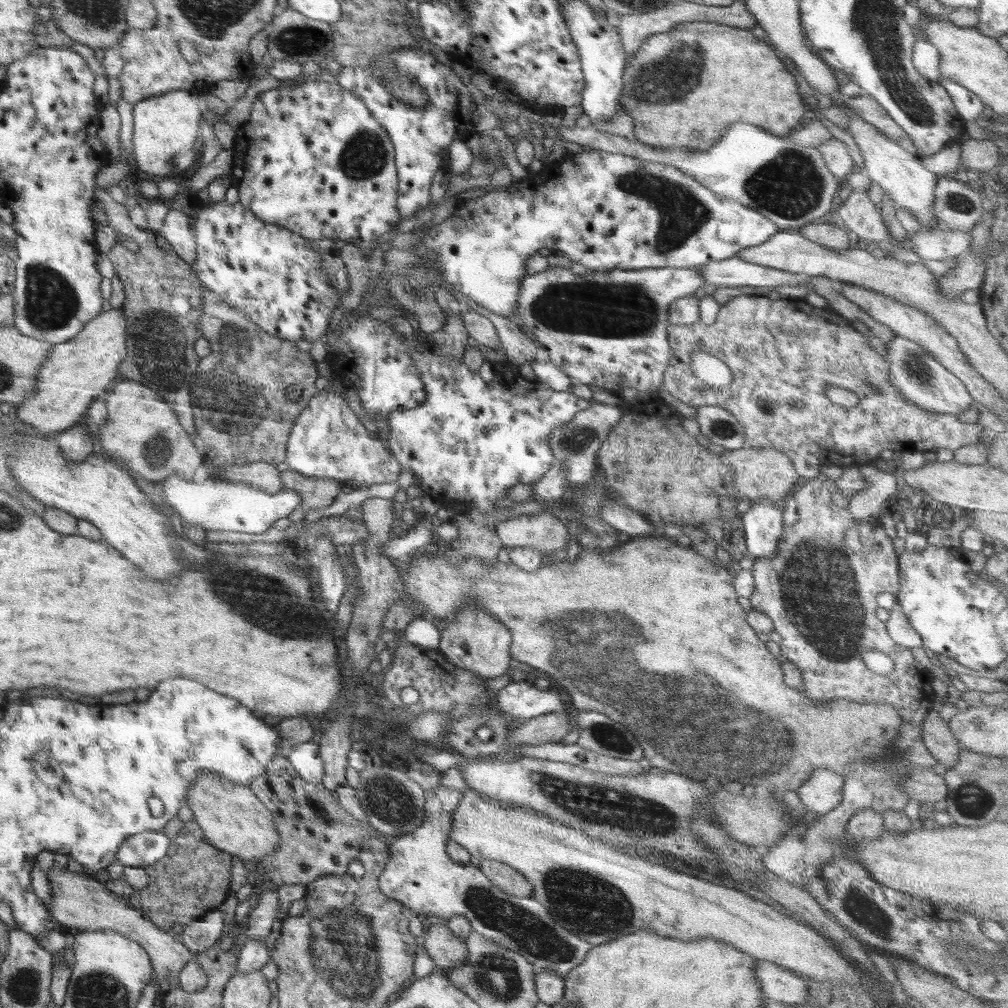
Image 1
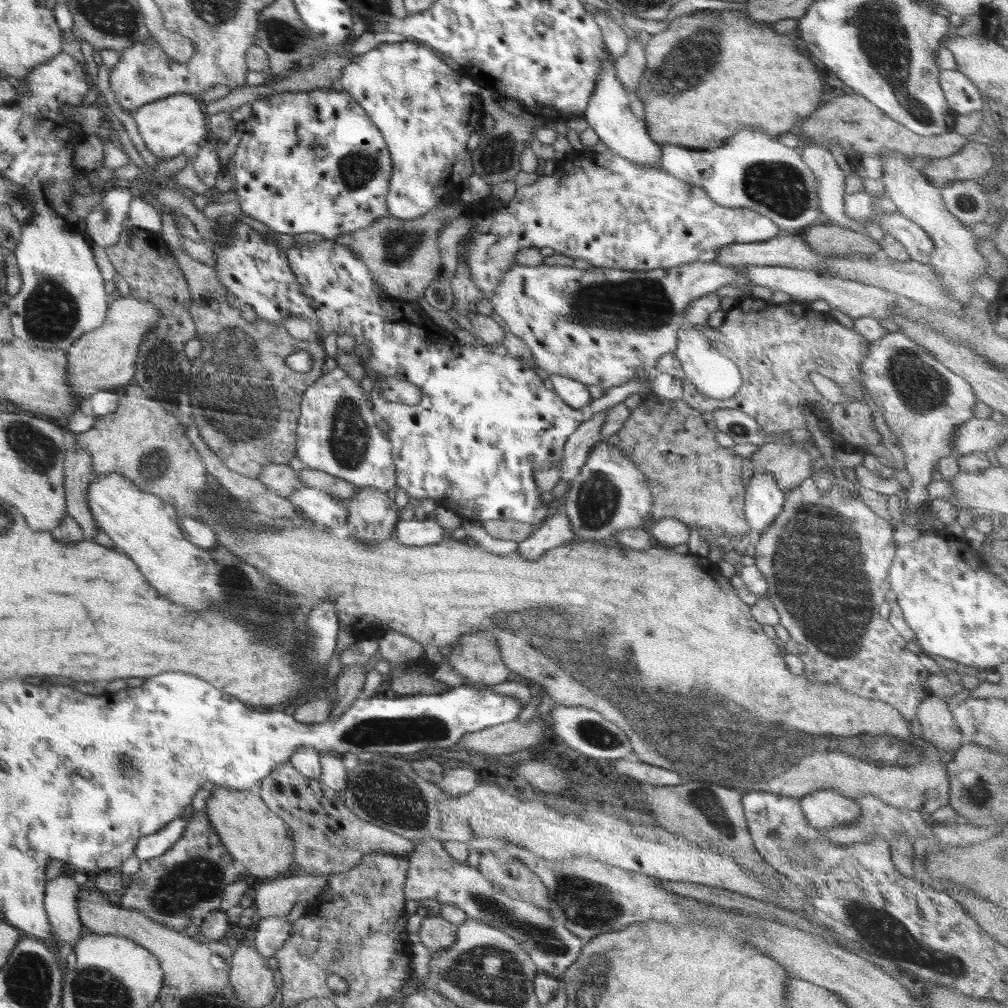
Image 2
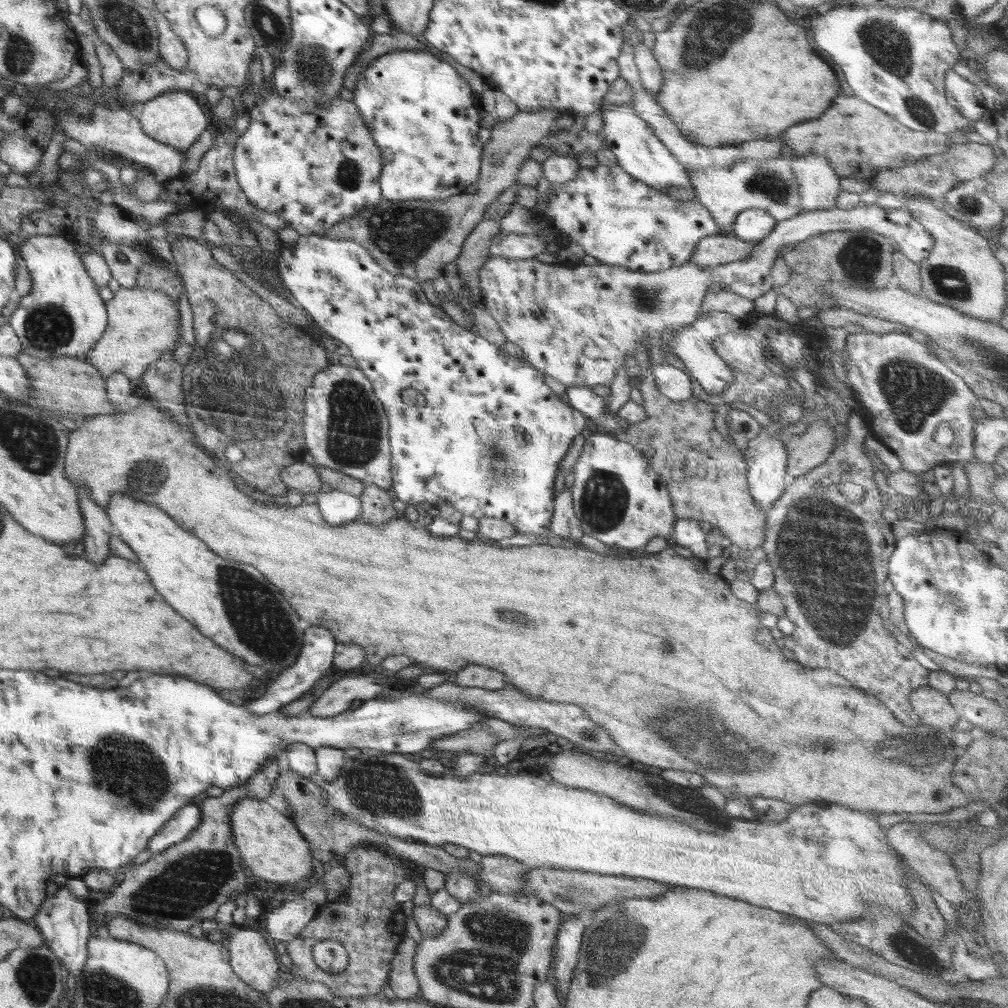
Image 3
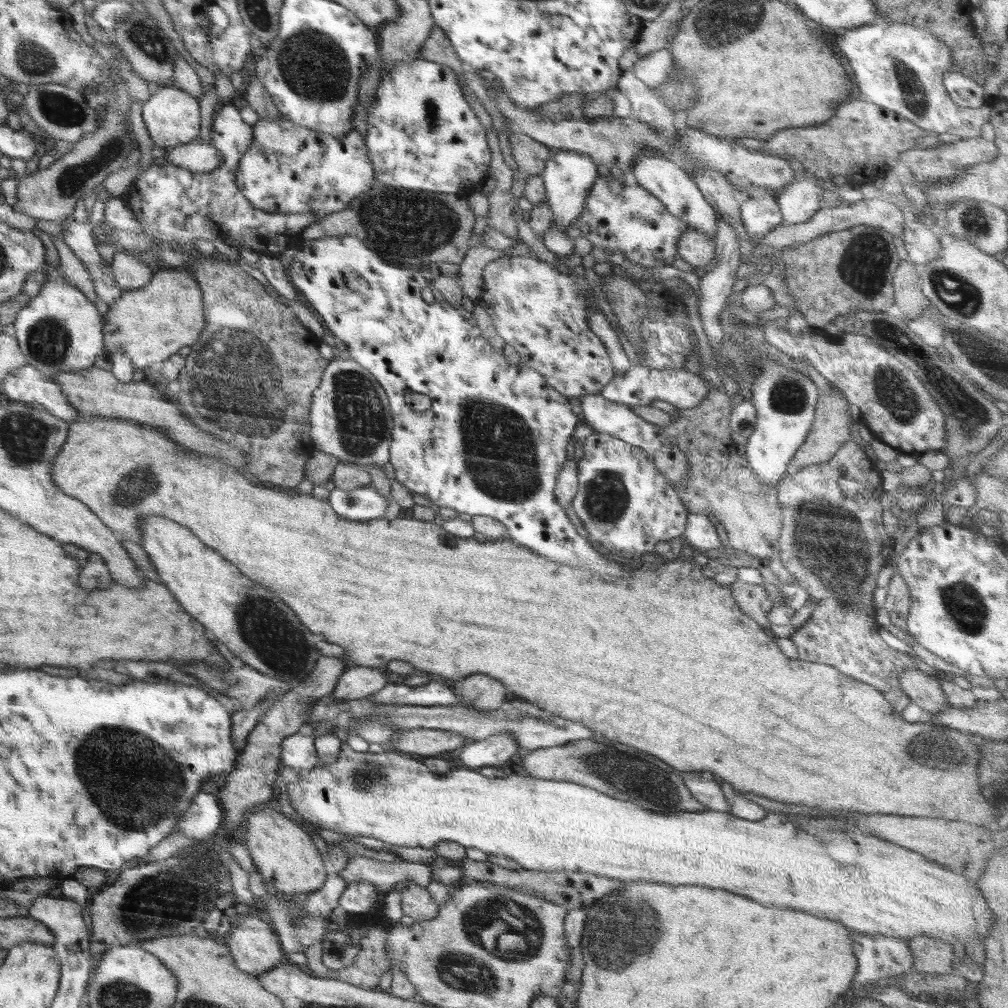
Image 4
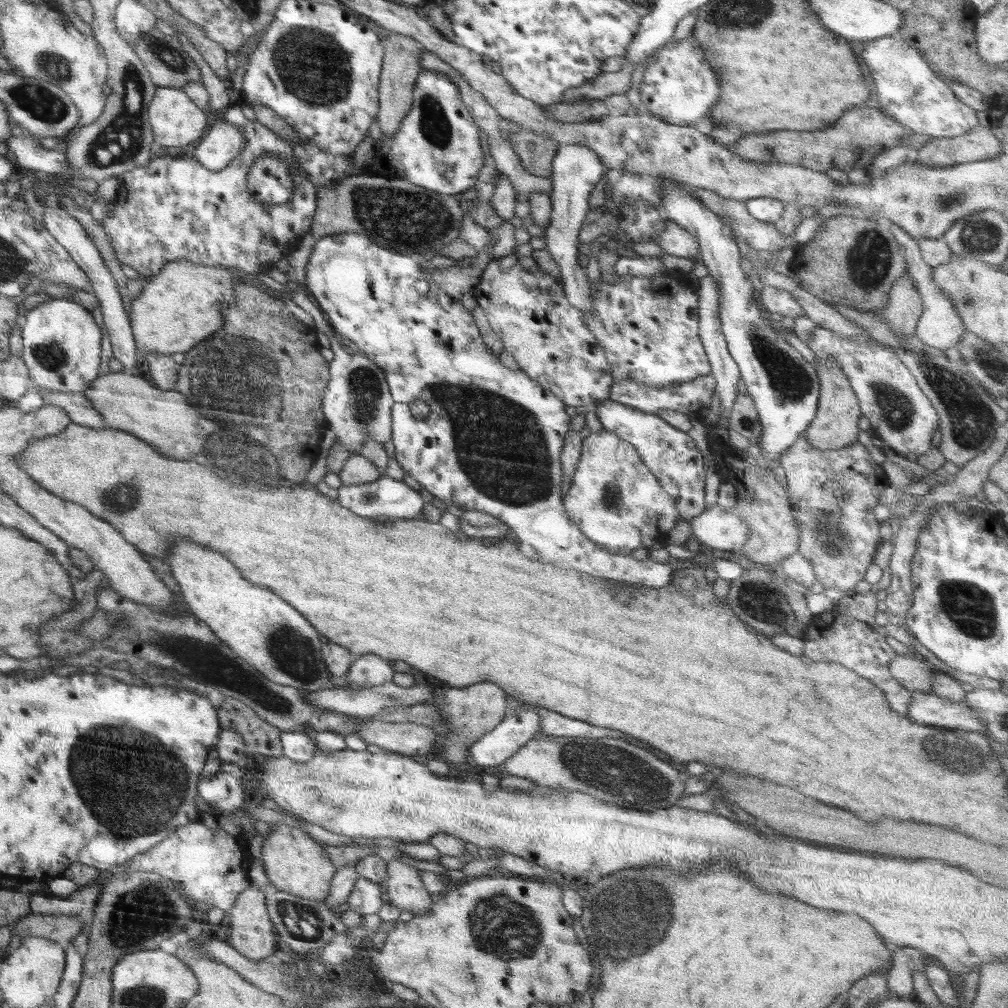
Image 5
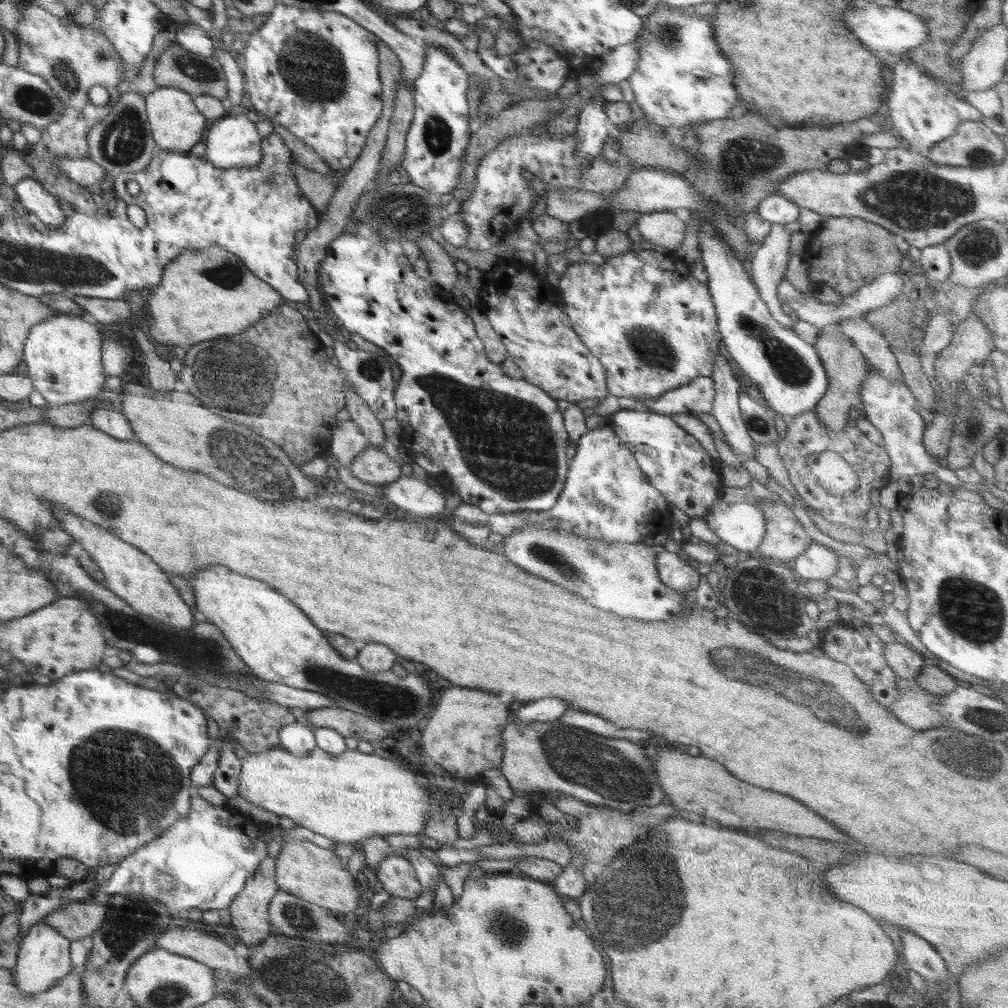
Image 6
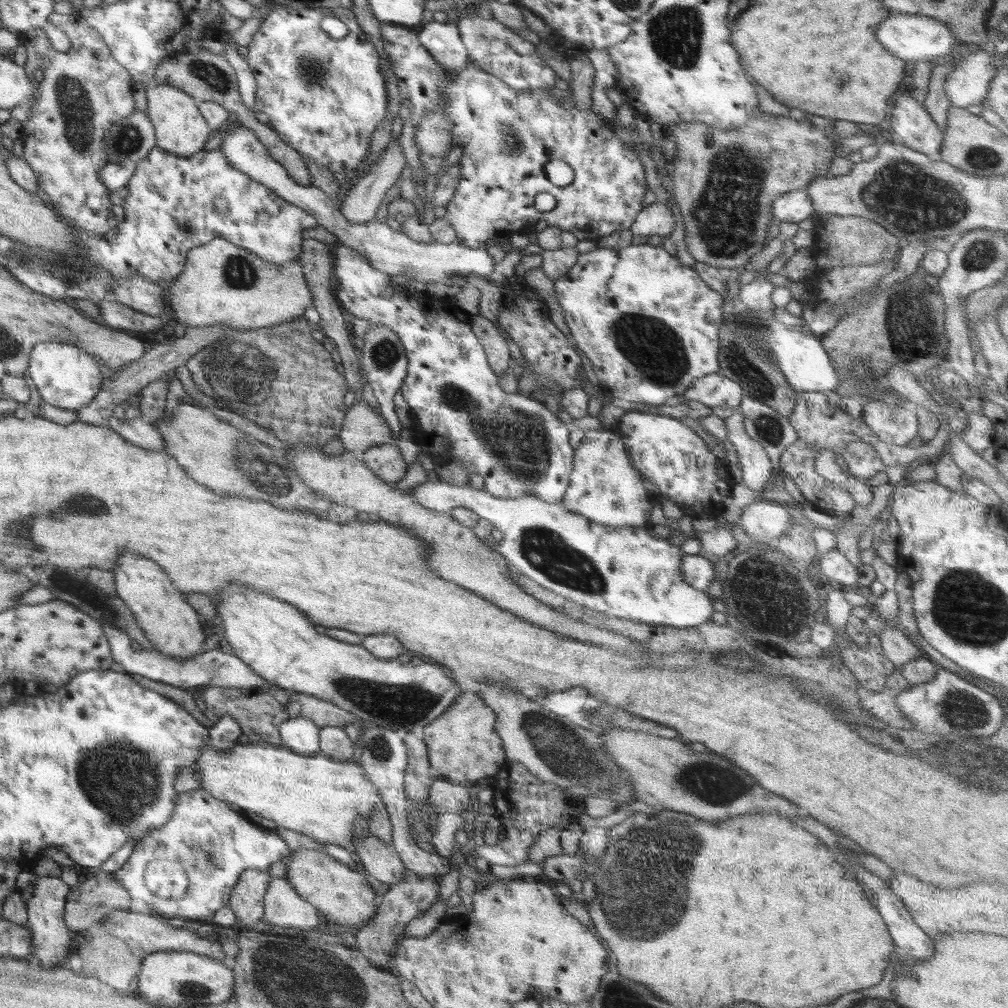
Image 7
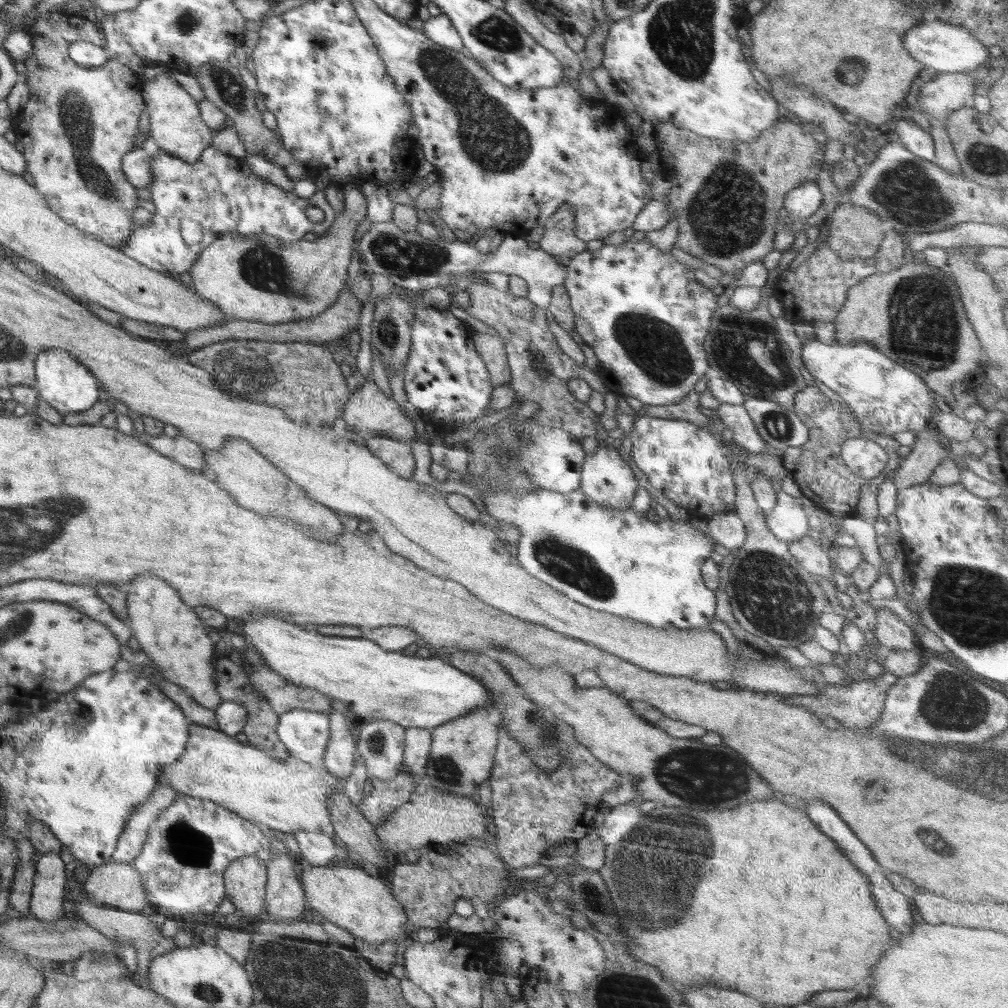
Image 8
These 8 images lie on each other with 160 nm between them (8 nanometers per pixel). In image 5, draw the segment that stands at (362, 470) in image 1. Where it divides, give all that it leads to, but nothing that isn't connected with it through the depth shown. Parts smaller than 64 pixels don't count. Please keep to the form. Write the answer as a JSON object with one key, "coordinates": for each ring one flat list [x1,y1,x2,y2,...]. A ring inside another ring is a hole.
{"coordinates":[[291,286,287,296,314,318,317,330,329,336,330,348,334,353,334,360,329,363,330,381,324,390,321,405,324,418,328,422,327,429,331,430,337,442,352,454,357,454,357,447,366,441,387,443,391,440,391,410,394,400,386,383,385,373,363,354,348,354,341,344,340,336,333,330,330,319,319,304,312,300,311,295,303,288]]}

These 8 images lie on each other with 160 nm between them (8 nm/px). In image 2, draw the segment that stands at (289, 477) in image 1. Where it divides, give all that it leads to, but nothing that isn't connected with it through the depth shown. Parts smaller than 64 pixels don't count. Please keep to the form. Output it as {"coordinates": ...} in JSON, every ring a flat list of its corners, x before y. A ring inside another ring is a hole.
{"coordinates":[[306,467,297,472,297,477,306,487,320,489,334,497,351,499,355,495,354,488,356,488,356,485,324,471]]}

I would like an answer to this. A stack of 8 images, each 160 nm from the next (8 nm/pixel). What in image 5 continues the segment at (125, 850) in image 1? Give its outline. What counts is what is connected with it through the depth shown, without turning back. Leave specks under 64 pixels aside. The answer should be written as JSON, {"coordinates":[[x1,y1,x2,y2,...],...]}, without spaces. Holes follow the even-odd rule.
{"coordinates":[[221,769,210,778,199,779,197,794,220,815,234,813,244,803,242,779]]}

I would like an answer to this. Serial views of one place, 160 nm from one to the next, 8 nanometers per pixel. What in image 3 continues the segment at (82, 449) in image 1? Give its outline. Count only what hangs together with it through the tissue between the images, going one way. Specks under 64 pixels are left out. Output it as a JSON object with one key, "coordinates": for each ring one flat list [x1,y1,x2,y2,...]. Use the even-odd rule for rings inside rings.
{"coordinates":[[80,485,77,493,86,525,86,538,83,539,84,553,88,556,88,560,92,560,92,564,102,564,112,555,110,549,111,521,107,512,92,500,88,487]]}

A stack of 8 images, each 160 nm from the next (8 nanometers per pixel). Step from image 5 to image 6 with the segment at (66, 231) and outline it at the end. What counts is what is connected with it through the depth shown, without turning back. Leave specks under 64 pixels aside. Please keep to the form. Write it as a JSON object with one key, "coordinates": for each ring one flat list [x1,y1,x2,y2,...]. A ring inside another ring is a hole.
{"coordinates":[[24,178,12,187,18,194,19,203,28,211,32,211,49,228,57,228,67,219,60,209,58,198,51,192,47,192,38,181]]}

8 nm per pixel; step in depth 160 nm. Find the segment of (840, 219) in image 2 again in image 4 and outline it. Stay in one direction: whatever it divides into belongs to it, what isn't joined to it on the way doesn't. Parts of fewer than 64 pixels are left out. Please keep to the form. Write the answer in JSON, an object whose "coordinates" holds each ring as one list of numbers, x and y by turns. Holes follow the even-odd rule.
{"coordinates":[[808,171,805,174,795,173,795,177,776,195,784,223,806,222,821,209,819,197,823,190,820,183,825,181]]}

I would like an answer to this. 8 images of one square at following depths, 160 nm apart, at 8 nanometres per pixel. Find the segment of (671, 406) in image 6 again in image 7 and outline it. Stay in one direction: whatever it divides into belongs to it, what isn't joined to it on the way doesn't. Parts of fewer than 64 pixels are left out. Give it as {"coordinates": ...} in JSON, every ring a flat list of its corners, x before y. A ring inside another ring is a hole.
{"coordinates":[[715,373,696,380,681,396,685,404,698,401,712,409,716,406,738,408,744,394,739,384]]}

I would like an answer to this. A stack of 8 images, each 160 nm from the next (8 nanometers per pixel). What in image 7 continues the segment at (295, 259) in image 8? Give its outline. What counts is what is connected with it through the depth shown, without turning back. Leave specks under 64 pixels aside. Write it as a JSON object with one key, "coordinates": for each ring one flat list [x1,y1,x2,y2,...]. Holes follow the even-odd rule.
{"coordinates":[[398,139,389,143,379,159,364,177,354,183,342,200,339,210,349,223,362,224,375,218,382,198,407,164],[214,236,208,244,193,248,188,252,182,272,170,281,167,297,167,304,172,308,176,322,186,329,225,324,233,328,244,328,246,331,260,330,303,316,305,308,313,303,299,257,286,264,272,264,220,236]]}

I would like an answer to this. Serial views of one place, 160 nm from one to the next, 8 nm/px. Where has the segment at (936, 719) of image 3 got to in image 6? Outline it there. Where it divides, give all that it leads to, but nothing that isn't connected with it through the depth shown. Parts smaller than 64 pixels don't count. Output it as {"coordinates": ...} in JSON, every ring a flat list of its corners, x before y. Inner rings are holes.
{"coordinates":[[898,639,884,647,884,656,887,665,899,678,913,679,928,662,927,659,910,646,906,646]]}

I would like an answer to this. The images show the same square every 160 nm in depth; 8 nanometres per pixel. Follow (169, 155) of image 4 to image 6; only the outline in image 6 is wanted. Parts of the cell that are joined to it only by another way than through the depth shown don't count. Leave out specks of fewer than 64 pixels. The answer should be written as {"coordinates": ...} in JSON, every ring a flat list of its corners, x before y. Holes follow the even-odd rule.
{"coordinates":[[245,113,213,121,204,156,214,167,252,168,260,164,262,136]]}

